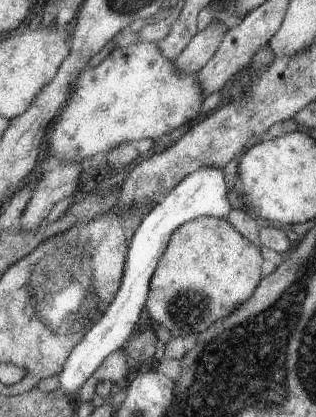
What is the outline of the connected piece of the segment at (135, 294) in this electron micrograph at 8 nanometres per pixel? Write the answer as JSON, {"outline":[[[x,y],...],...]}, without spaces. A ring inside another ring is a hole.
{"outline":[[[200,167],[196,172],[180,179],[170,193],[151,208],[140,220],[127,244],[124,270],[119,282],[119,290],[113,296],[103,315],[83,334],[64,361],[58,375],[59,388],[71,400],[76,399],[80,385],[98,368],[98,365],[111,352],[121,348],[124,341],[134,331],[142,308],[145,308],[148,285],[156,265],[164,252],[173,230],[184,222],[196,217],[216,217],[225,219],[231,209],[226,198],[226,184],[222,169]]]}

